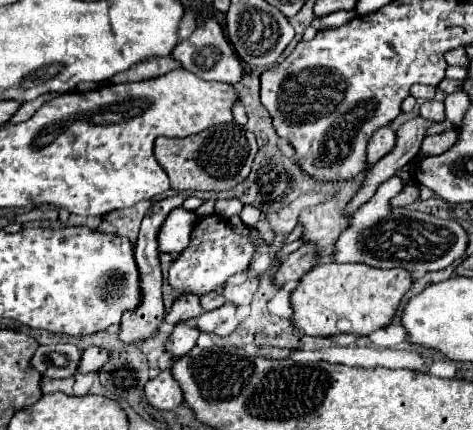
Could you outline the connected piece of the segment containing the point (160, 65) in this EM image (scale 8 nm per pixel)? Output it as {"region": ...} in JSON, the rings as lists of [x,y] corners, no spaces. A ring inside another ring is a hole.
{"region":[[[168,55],[168,57],[162,57],[162,59],[148,59],[144,63],[138,63],[134,65],[132,69],[124,71],[124,73],[118,73],[110,79],[110,83],[134,83],[134,81],[144,81],[144,79],[154,79],[158,75],[166,75],[168,71],[176,69],[178,65],[174,65],[174,59]]]}

